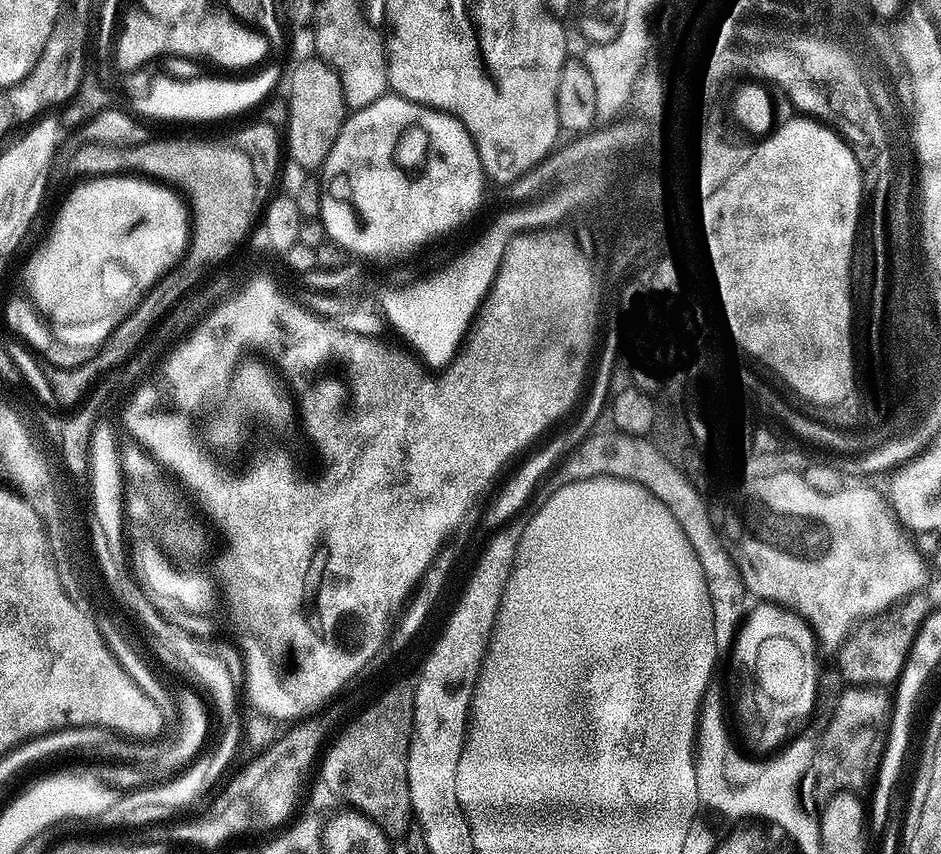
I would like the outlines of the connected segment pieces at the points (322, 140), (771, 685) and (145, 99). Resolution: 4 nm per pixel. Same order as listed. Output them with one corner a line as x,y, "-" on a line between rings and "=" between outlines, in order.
319,58
298,61
291,68
287,73
292,87
287,99
286,156
300,168
319,170
324,167
326,154
330,154
330,146
334,146
334,138
338,138
346,119
342,82
335,70
=
760,602
755,605
757,608
745,615
735,637
734,643
730,649
732,660
736,663
736,668
740,671
740,693
736,696
736,716
740,719
740,728
744,731
744,736
757,748
757,753
772,754
777,750
785,747
789,743
788,740
800,727
804,724
804,719
812,712
812,707
816,704
816,648
818,649
818,641
815,632
813,632
807,620
802,619
797,612
792,612
788,608
783,608
781,604
770,604
=
267,63
264,67
246,74
244,78
208,78
175,79
172,76
158,74
151,80
146,92
135,95
132,103
146,110
146,118
154,120
194,120
208,122
236,116
256,104
261,105
274,91
284,74
278,65

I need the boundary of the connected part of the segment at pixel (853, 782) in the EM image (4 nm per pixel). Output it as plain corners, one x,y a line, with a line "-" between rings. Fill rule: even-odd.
871,685
846,688
836,706
823,738
820,738
816,759
816,788
821,799
836,793
857,791
875,777
888,739
892,700
885,689

